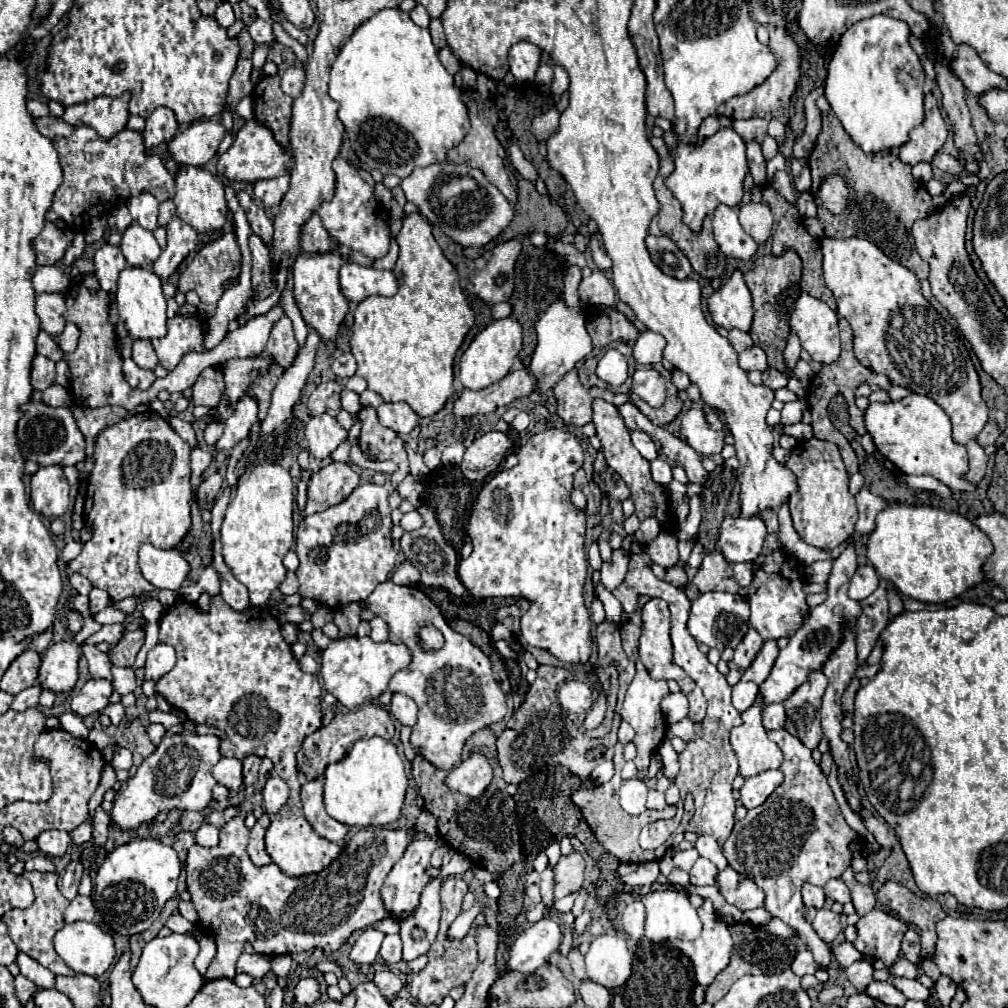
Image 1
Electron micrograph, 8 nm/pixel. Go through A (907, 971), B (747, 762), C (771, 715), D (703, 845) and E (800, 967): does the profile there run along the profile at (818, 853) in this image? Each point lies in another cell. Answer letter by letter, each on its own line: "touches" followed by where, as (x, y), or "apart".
A: apart
B: touches (778, 747)
C: touches (774, 729)
D: touches (724, 856)
E: touches (813, 955)

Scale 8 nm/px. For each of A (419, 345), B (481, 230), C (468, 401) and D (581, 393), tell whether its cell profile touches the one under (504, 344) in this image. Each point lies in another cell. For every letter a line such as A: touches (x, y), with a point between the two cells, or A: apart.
A: touches (455, 371)
B: apart
C: touches (485, 386)
D: apart

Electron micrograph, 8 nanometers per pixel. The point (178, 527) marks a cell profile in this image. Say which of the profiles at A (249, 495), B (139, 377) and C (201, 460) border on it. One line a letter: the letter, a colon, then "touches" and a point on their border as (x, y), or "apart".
A: apart
B: apart
C: touches (190, 468)

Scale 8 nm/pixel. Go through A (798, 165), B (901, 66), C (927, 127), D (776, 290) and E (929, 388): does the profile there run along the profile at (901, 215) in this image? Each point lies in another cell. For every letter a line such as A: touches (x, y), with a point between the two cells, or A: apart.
A: touches (810, 172)
B: touches (855, 142)
C: touches (902, 161)
D: apart
E: touches (880, 250)

